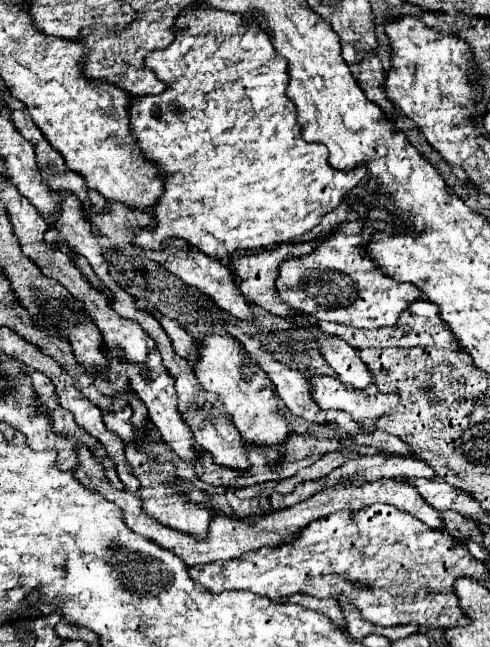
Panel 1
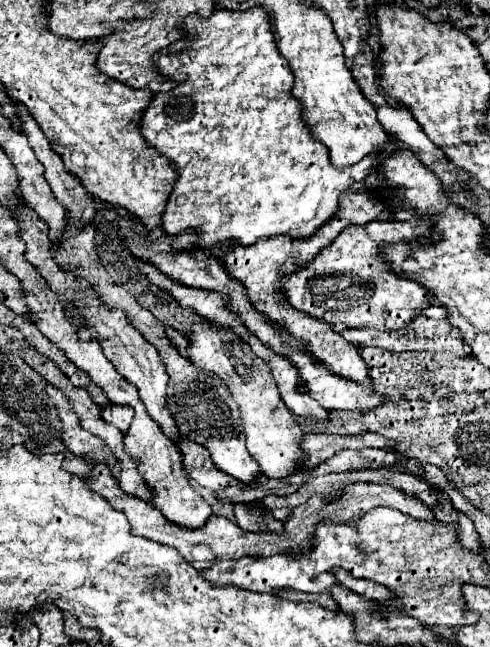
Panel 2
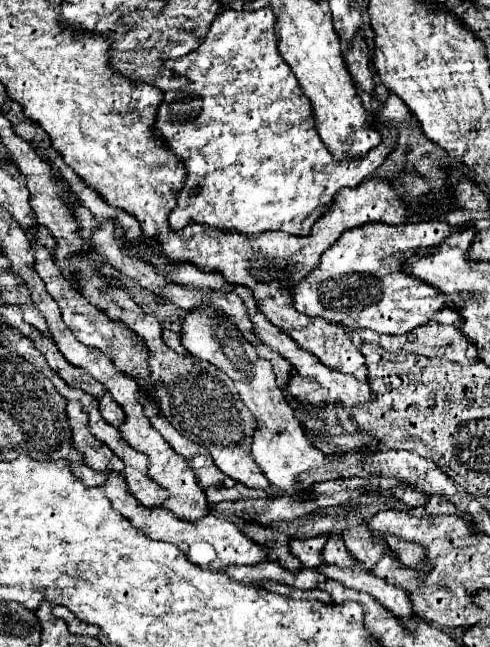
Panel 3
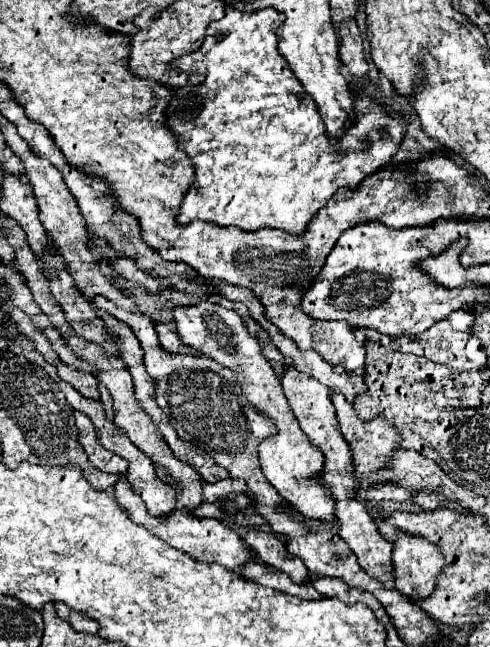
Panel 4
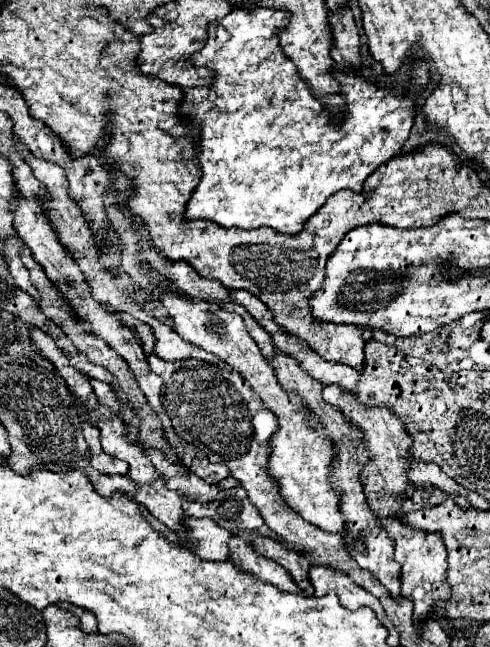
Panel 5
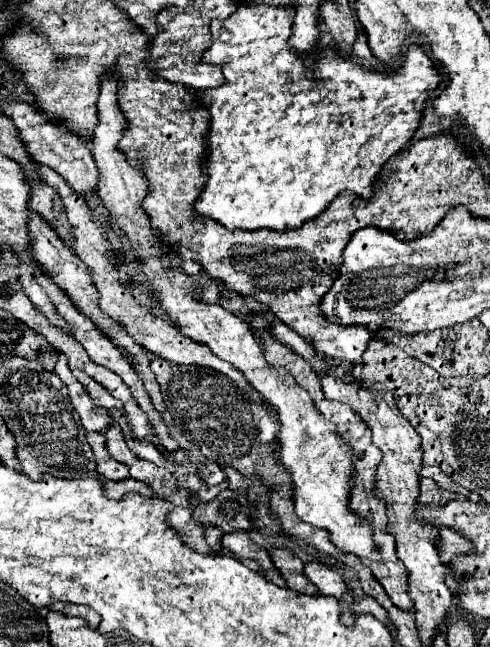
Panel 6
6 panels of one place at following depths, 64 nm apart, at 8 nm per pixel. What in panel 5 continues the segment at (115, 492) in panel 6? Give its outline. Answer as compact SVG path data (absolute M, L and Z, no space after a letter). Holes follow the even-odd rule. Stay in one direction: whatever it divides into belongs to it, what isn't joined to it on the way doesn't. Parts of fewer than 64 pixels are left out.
M96 474L92 483L102 496L110 496L112 492L134 494L134 482L128 476L104 476L104 474Z

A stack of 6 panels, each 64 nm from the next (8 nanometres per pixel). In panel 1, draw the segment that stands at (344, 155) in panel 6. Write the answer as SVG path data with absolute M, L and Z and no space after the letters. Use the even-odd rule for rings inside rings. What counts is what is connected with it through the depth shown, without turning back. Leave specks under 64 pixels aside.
M188 8L188 12L178 18L176 22L176 34L174 42L162 50L146 56L146 66L162 80L168 84L168 88L158 94L158 96L136 96L130 100L128 106L128 116L130 116L130 128L136 132L136 142L140 146L140 152L144 154L146 160L150 160L160 174L164 176L164 192L154 204L154 218L156 226L140 228L134 236L134 244L142 248L160 248L164 242L170 238L182 238L188 242L190 248L196 248L204 252L206 256L216 256L218 260L228 260L234 252L238 250L258 250L266 246L274 246L280 242L294 242L298 240L304 232L310 232L318 222L320 216L334 210L340 200L364 178L366 168L356 168L354 172L346 174L342 170L336 170L328 164L328 154L326 148L320 144L308 144L300 136L300 124L296 122L296 108L286 96L286 86L288 86L288 72L286 72L286 60L280 58L274 52L274 46L270 44L270 38L256 26L256 22L242 22L240 16L222 12L222 10L208 10L208 8Z

